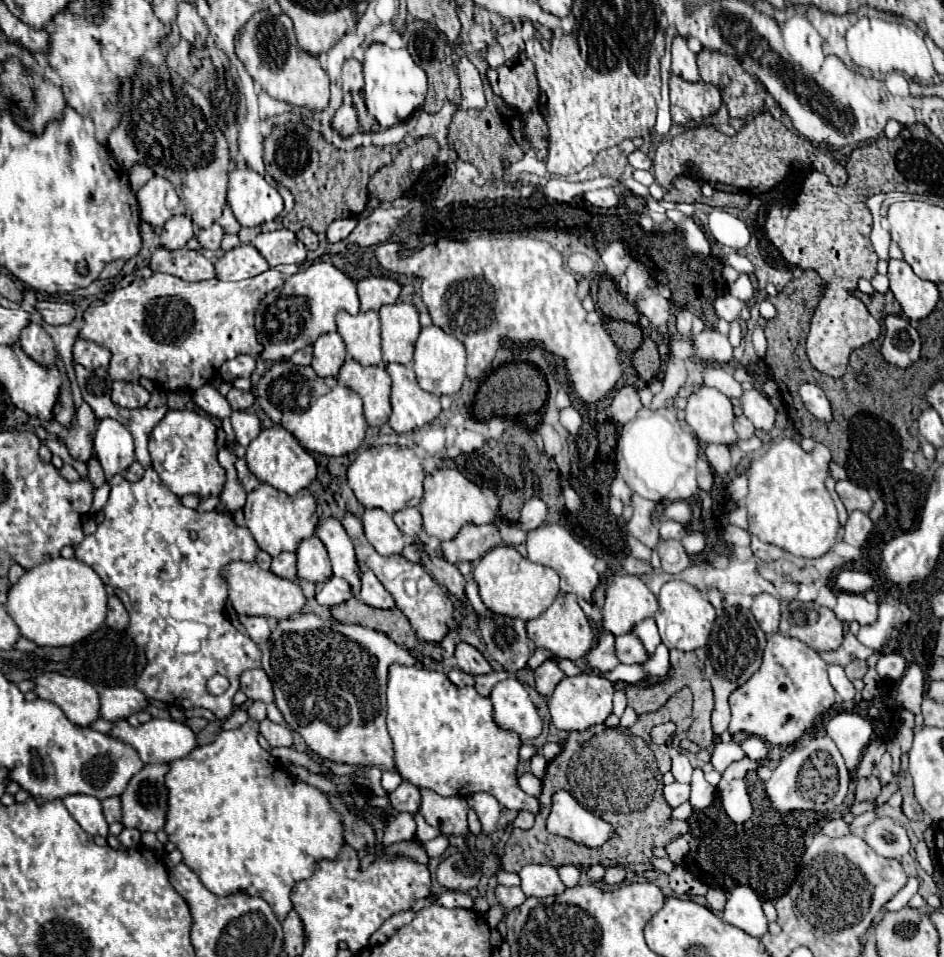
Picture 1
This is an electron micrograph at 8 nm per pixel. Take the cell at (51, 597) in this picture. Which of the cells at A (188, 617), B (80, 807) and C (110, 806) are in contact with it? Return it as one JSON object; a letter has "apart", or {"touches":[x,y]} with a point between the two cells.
{"A":{"touches":[91,568]},"B":"apart","C":"apart"}

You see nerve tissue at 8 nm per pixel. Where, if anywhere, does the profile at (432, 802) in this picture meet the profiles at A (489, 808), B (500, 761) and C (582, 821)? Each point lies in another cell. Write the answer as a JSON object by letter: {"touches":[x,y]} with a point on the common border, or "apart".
{"A":{"touches":[466,801]},"B":{"touches":[442,794]},"C":"apart"}

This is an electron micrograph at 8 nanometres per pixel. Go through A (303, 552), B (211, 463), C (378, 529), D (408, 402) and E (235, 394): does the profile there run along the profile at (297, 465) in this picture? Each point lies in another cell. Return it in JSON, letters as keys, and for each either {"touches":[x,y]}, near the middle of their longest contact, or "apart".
{"A":"apart","B":"apart","C":"apart","D":"apart","E":"apart"}

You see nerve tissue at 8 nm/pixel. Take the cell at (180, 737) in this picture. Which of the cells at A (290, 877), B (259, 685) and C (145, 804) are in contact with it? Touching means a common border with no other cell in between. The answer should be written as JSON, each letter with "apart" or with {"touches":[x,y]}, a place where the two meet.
{"A":{"touches":[182,756]},"B":"apart","C":{"touches":[157,762]}}

